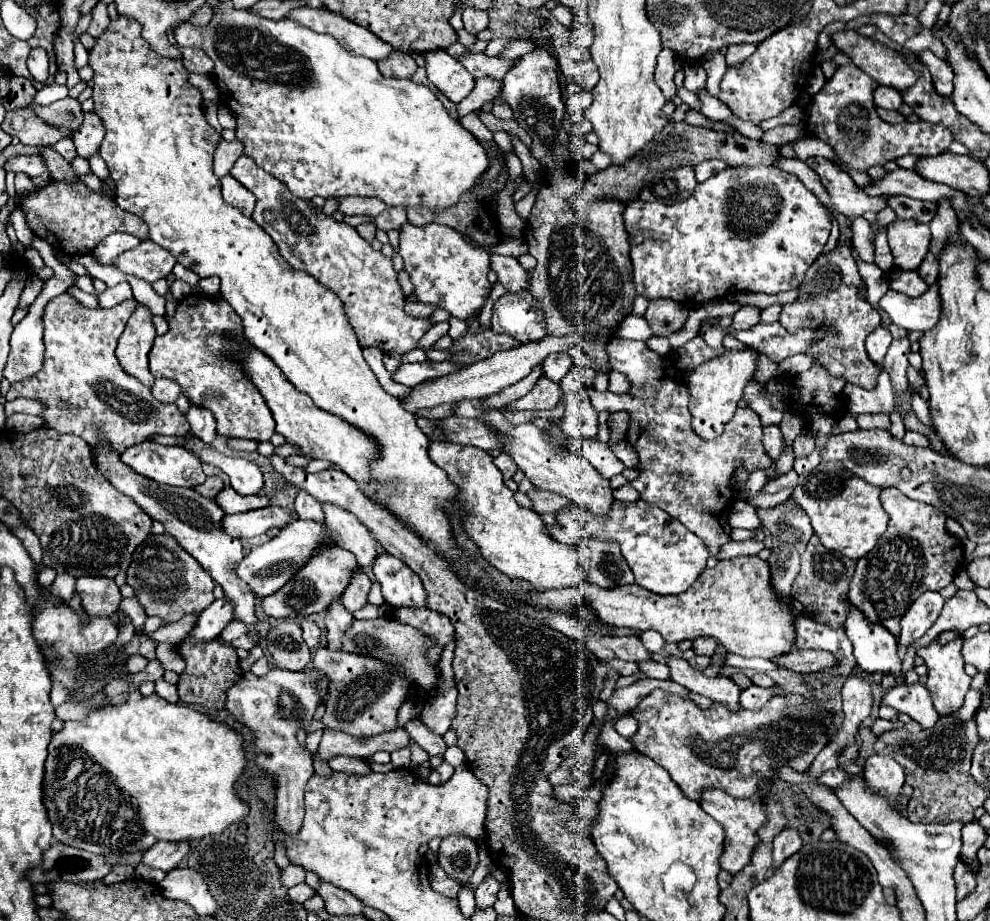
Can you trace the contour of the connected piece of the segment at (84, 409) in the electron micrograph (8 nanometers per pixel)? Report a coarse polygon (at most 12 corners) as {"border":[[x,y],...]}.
{"border":[[135,304],[43,316],[43,370],[5,398],[47,428],[119,454],[187,434],[115,356]]}

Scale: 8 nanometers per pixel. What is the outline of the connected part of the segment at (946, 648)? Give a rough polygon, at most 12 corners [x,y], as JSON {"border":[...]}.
{"border":[[937,638],[917,648],[929,668],[925,688],[945,716],[961,708],[965,674],[963,638]]}

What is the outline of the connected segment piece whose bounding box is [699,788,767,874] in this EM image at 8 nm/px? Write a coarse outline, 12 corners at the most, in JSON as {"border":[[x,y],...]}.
{"border":[[703,790],[701,808],[725,830],[721,868],[737,874],[767,824],[761,798]]}

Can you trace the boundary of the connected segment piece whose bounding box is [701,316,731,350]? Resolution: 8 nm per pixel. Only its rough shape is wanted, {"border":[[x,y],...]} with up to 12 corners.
{"border":[[729,316],[715,326],[703,324],[701,336],[713,350],[723,346],[725,330],[731,324]]}

